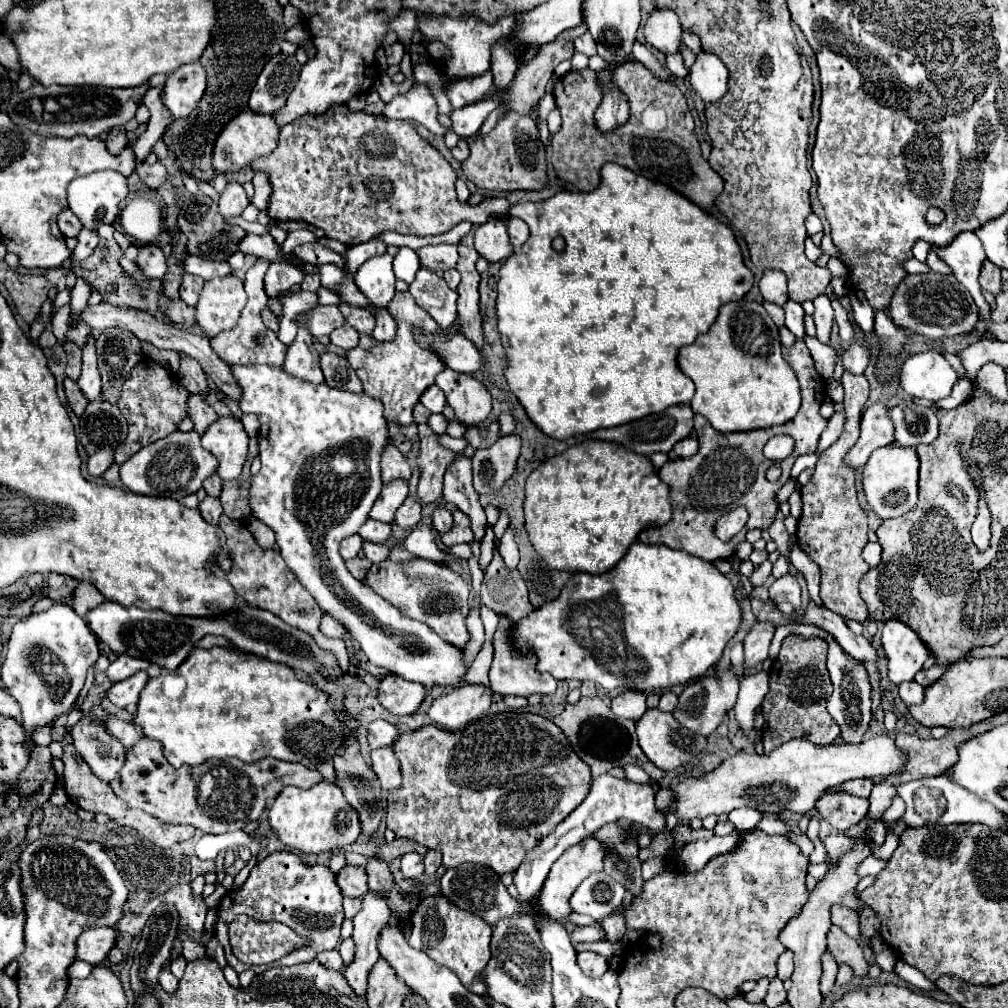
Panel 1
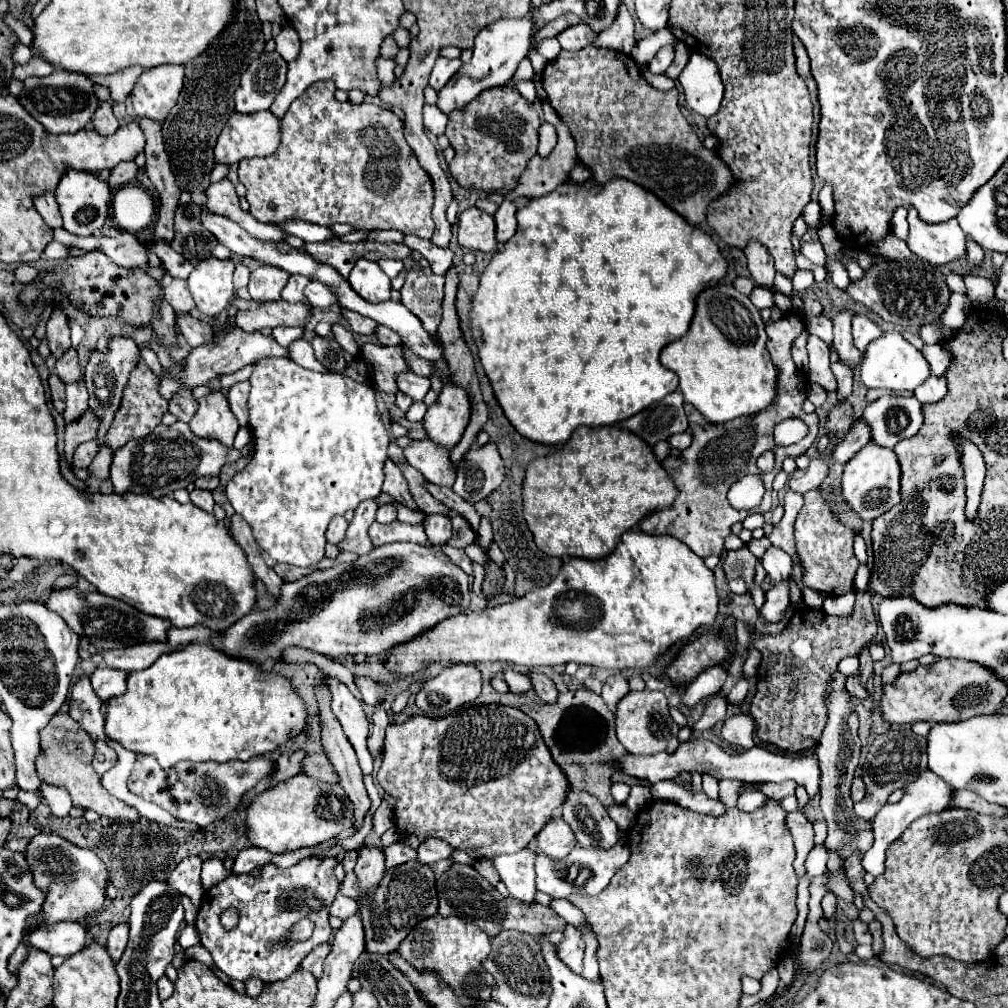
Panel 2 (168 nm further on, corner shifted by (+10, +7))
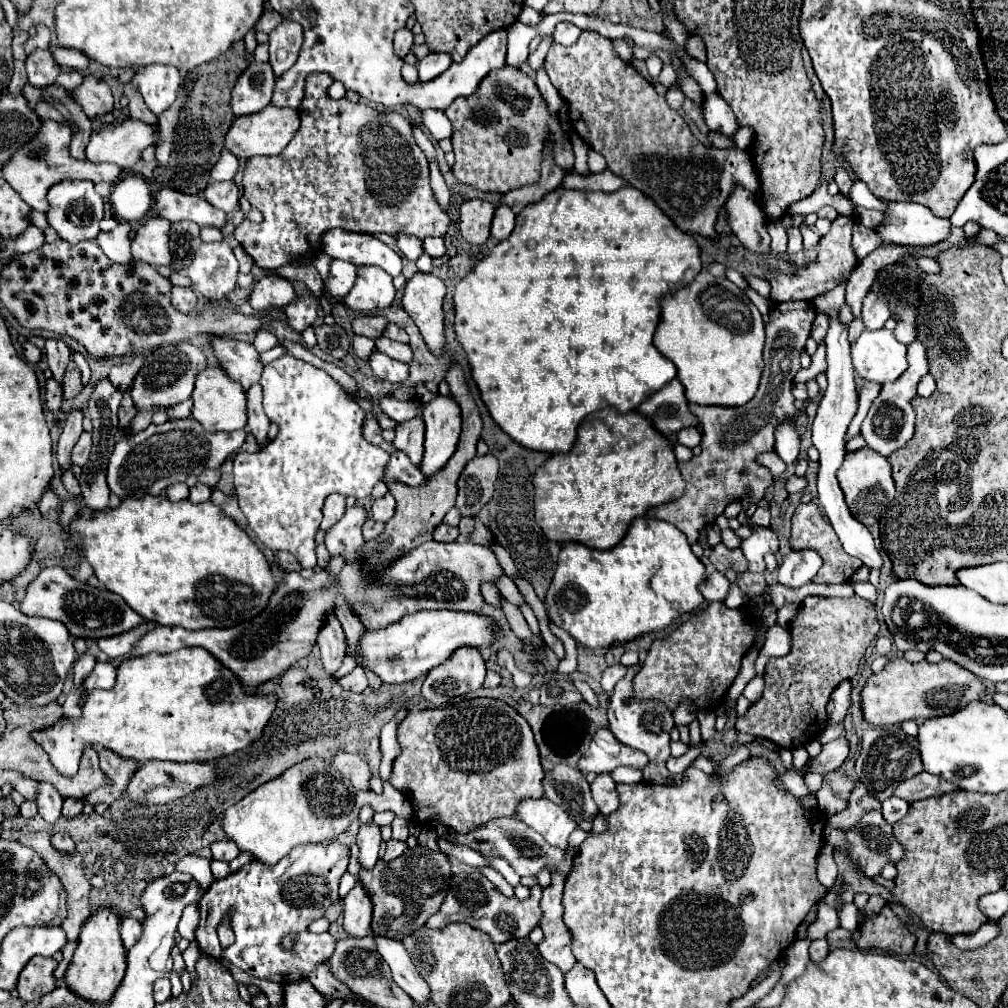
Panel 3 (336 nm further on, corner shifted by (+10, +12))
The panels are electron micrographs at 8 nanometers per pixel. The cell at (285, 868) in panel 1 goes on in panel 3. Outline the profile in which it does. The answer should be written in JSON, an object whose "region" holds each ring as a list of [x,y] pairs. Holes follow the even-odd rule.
{"region":[[[325,842],[297,846],[275,866],[251,860],[239,872],[215,880],[199,902],[201,920],[197,928],[197,944],[201,952],[217,960],[227,958],[243,972],[279,984],[307,978],[319,964],[329,960],[335,948],[335,938],[331,934],[311,934],[307,926],[313,920],[323,918],[325,910],[339,900],[337,888],[347,864],[349,846]],[[225,920],[229,920],[231,930],[235,932],[235,942],[221,948],[217,928]],[[289,932],[295,932],[299,940],[293,950],[283,950],[281,938]]]}

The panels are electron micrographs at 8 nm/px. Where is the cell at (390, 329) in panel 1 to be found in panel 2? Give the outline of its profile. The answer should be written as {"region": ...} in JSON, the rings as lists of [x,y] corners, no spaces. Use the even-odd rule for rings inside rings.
{"region":[[[377,325],[375,335],[377,335],[377,339],[379,339],[381,345],[399,345],[401,343],[401,337],[393,329],[389,329],[389,327]]]}

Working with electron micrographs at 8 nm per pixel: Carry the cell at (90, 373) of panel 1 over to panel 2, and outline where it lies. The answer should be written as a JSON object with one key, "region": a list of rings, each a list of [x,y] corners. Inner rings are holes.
{"region":[[[83,379],[73,385],[67,385],[67,407],[63,413],[67,423],[83,415],[83,411],[87,407],[87,399],[89,399],[89,395],[87,395],[87,387],[85,387]]]}

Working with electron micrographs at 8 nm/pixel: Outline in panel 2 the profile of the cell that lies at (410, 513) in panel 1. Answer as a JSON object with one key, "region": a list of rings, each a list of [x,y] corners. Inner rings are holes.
{"region":[[[387,503],[387,505],[381,505],[379,511],[377,511],[377,521],[379,523],[391,523],[397,519],[397,507],[393,503]]]}

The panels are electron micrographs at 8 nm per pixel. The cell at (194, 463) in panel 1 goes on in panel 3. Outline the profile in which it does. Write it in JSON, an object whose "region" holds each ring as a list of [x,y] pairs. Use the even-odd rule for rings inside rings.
{"region":[[[193,418],[173,420],[165,424],[151,424],[143,432],[137,434],[125,434],[107,466],[107,484],[113,494],[117,494],[121,500],[131,498],[143,498],[147,494],[159,496],[167,486],[175,482],[185,482],[189,474],[199,476],[205,466],[207,468],[219,468],[227,456],[237,452],[245,440],[245,430],[237,432],[205,432],[201,424]],[[205,442],[207,442],[207,454],[205,454]]]}

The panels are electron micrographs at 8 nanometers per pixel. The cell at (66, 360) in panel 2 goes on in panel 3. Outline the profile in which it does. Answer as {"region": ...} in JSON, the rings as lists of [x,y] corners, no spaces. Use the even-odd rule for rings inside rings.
{"region":[[[71,360],[69,366],[67,366],[67,372],[65,372],[65,378],[63,378],[63,394],[69,400],[69,398],[75,398],[81,390],[83,390],[81,372],[79,372],[77,364]]]}

